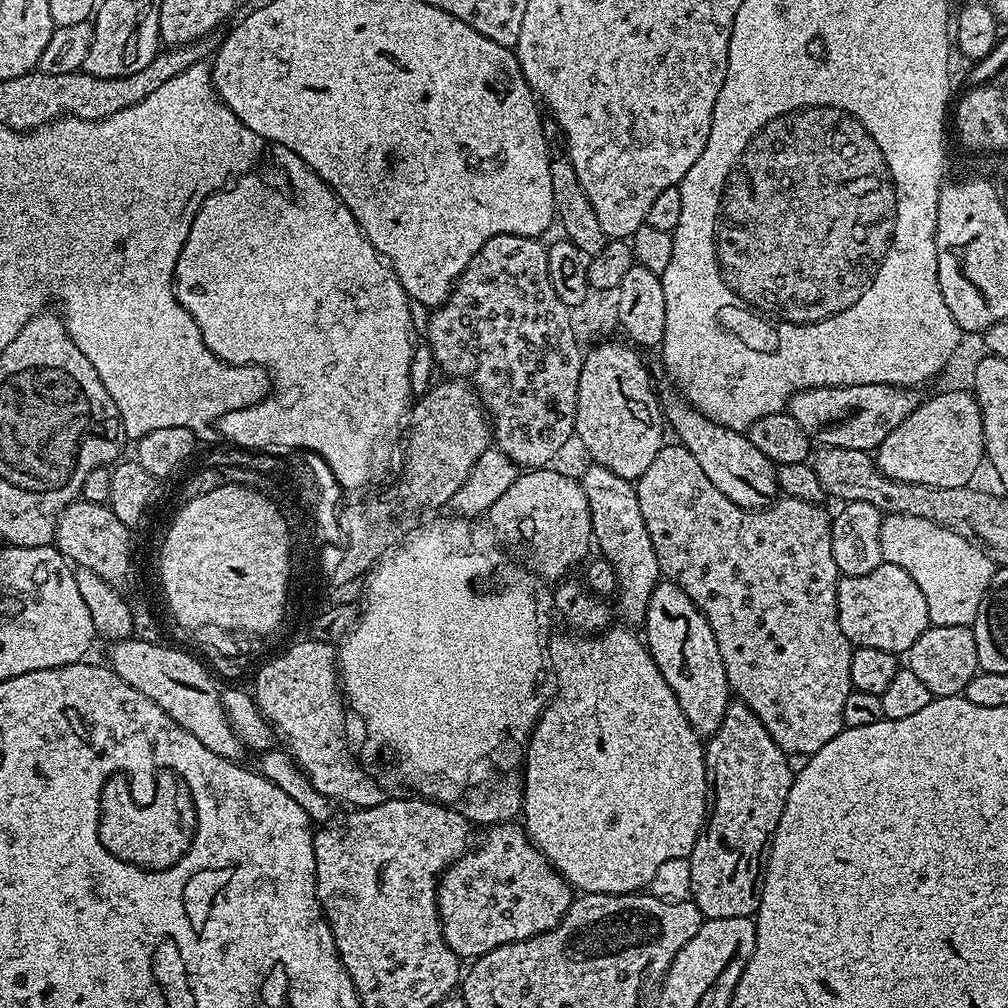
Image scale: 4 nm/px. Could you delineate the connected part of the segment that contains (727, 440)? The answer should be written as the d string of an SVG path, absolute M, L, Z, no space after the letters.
M661 387L658 395L667 427L676 431L675 439L686 450L690 450L690 454L694 454L706 478L710 478L714 487L722 490L730 502L743 508L768 508L776 503L781 495L780 483L776 477L777 465L766 458L766 454L762 454L762 450L758 450L758 446L754 446L754 442L750 442L744 432L736 432L706 418L675 387Z

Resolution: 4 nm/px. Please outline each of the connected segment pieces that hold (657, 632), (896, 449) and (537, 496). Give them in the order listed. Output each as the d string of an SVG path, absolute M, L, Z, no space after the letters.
M661 579L650 594L642 636L658 670L662 670L662 678L666 678L670 690L674 690L674 698L678 698L678 706L682 706L686 722L690 722L701 737L711 736L718 726L722 726L722 718L730 703L730 689L726 666L722 662L722 654L718 654L718 642L714 638L714 630L710 630L710 622L706 622L678 585Z
M971 391L940 392L921 399L918 410L886 437L874 459L883 476L926 486L966 488L973 483L976 471L986 460L982 410Z
M545 466L542 468L533 468L519 473L512 486L486 513L486 519L493 524L500 532L509 532L510 535L520 535L524 539L524 544L528 547L528 556L532 559L530 568L541 581L552 580L559 581L567 577L568 572L575 564L583 565L586 557L589 555L588 547L591 549L594 544L592 534L592 523L590 522L590 506L584 493L583 483L572 476L567 476L564 472L555 472L555 467Z

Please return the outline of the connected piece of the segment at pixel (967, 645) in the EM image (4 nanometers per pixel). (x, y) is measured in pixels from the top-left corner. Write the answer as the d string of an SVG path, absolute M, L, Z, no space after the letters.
M933 624L910 646L906 654L906 667L914 670L926 690L935 698L938 696L959 696L966 690L970 678L980 671L978 642L969 626L938 626Z

